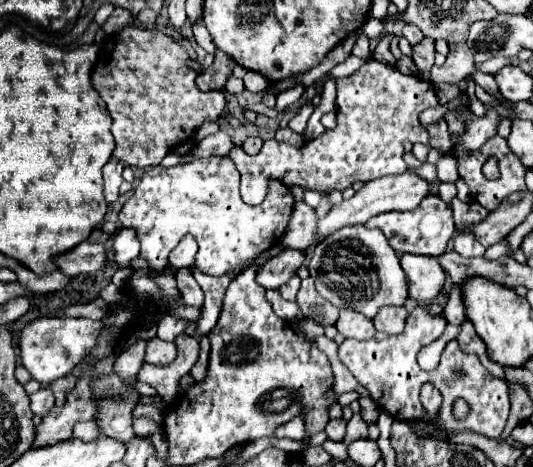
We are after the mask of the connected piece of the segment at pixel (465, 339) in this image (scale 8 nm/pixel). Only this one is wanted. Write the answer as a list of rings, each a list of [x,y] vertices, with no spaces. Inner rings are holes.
[[[468,319],[462,323],[462,331],[458,335],[458,343],[460,343],[460,349],[464,353],[474,353],[474,355],[480,355],[480,357],[488,355],[488,349],[484,345],[484,341],[476,335],[476,331],[474,331],[474,327],[472,327],[472,323]]]

